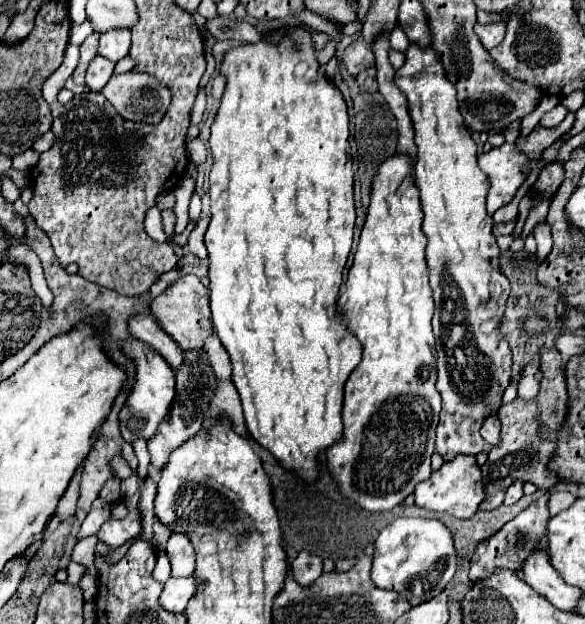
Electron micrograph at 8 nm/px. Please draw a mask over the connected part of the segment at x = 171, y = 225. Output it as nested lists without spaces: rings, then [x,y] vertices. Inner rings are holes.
[[[165,209],[161,211],[161,216],[164,232],[168,237],[171,237],[174,234],[176,216],[172,209]]]

